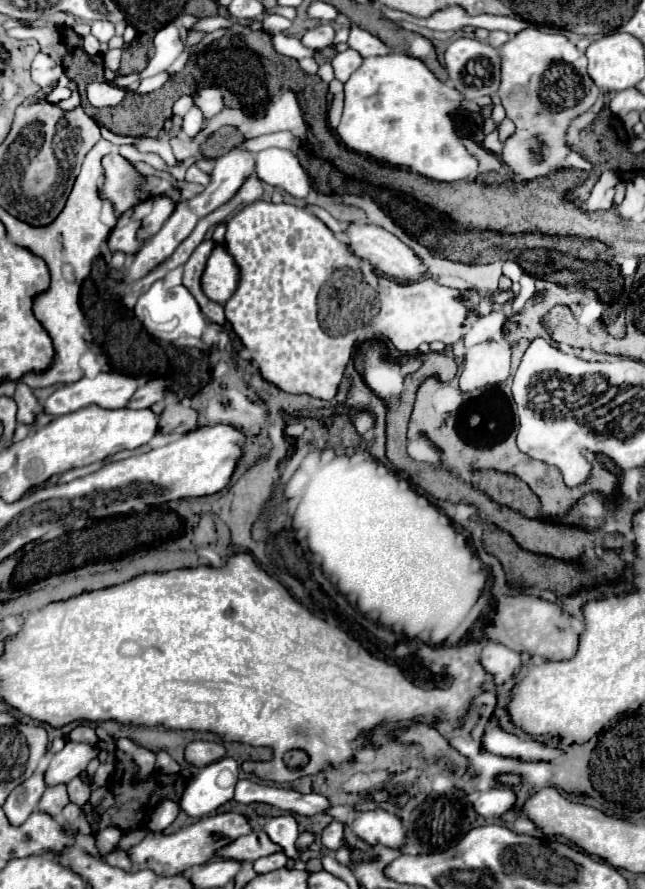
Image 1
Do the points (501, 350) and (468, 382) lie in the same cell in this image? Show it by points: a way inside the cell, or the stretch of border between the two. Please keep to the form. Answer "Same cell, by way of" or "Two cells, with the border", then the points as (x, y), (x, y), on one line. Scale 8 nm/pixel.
Same cell, by way of (484, 365)

